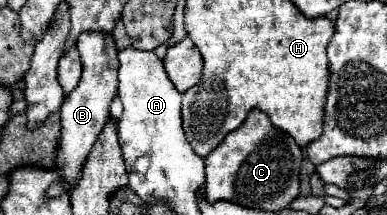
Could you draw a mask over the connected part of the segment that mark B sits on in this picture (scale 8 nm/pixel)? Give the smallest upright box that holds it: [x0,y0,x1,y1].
[57,31,117,187]

